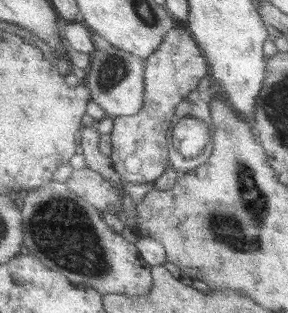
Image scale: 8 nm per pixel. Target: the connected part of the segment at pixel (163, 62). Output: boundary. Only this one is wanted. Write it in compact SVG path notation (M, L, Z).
M173 28L165 38L163 45L155 55L146 61L145 106L137 115L114 117L113 129L110 133L112 154L110 159L115 169L123 178L132 184L156 182L171 167L169 161L169 140L173 128L173 117L177 106L183 103L201 81L211 75L210 63L199 47L198 41L191 31Z

